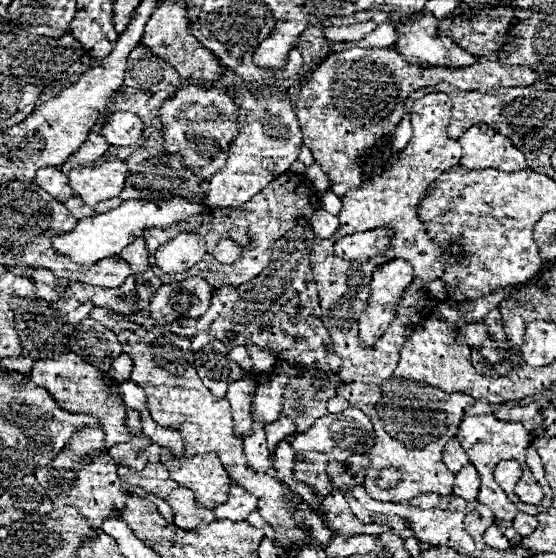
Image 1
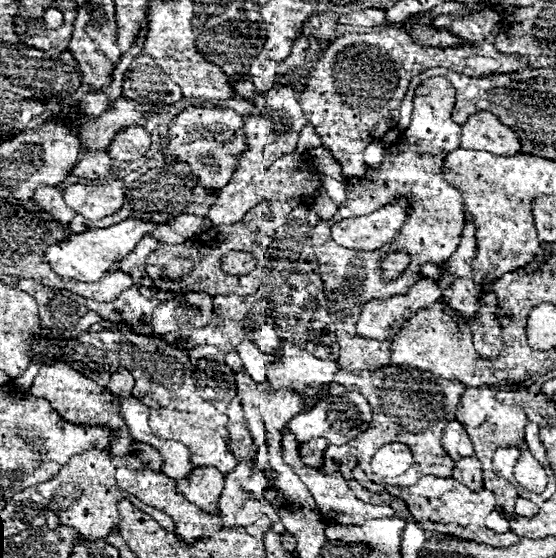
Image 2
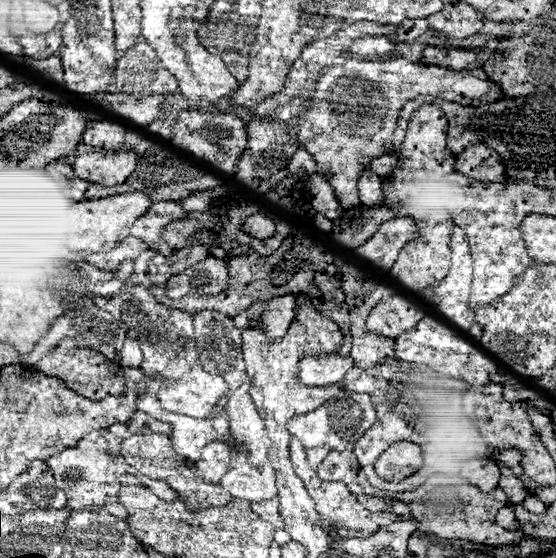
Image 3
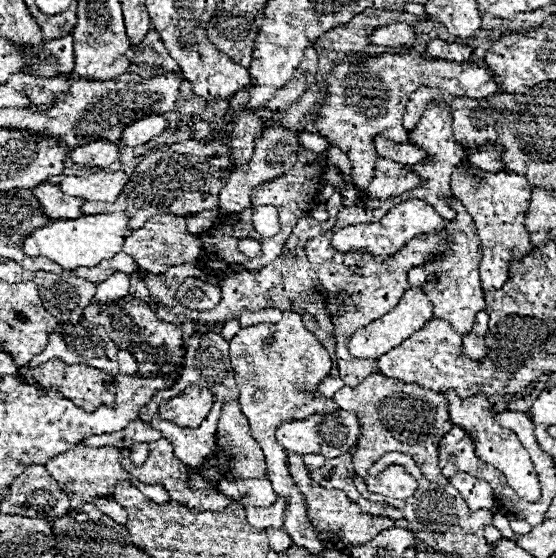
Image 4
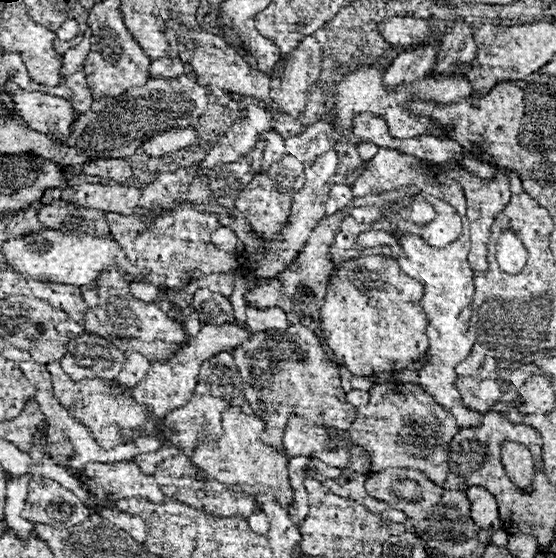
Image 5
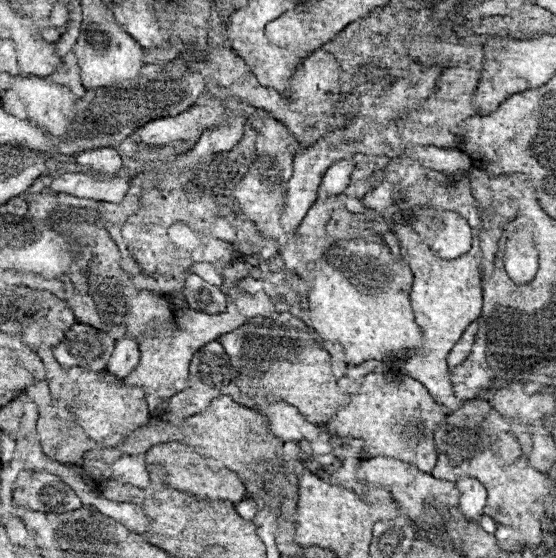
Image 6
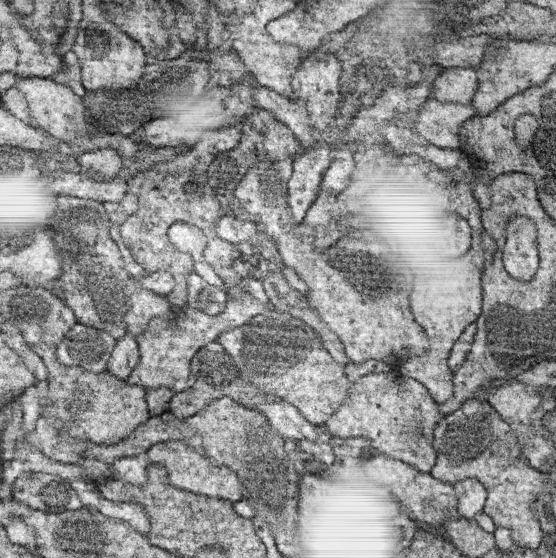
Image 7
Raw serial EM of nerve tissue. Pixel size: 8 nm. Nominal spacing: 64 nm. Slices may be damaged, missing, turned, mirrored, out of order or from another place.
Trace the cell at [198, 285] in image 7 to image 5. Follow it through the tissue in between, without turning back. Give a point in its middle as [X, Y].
[213, 309]

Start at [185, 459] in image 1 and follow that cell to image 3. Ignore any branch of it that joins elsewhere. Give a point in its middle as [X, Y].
[215, 460]

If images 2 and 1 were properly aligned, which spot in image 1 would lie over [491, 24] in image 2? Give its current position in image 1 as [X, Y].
[490, 39]

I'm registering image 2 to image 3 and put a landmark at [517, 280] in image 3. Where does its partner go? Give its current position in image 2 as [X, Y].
[524, 256]

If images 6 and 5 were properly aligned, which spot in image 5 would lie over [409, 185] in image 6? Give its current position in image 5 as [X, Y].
[399, 173]

